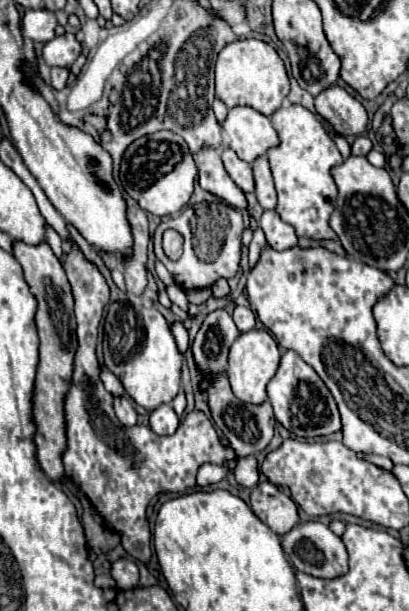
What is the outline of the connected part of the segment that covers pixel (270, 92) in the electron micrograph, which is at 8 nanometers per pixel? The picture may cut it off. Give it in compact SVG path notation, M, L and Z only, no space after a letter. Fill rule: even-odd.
M256 38L234 40L226 44L216 60L216 96L228 106L252 106L254 110L270 116L282 106L282 100L290 92L290 80L278 52Z

